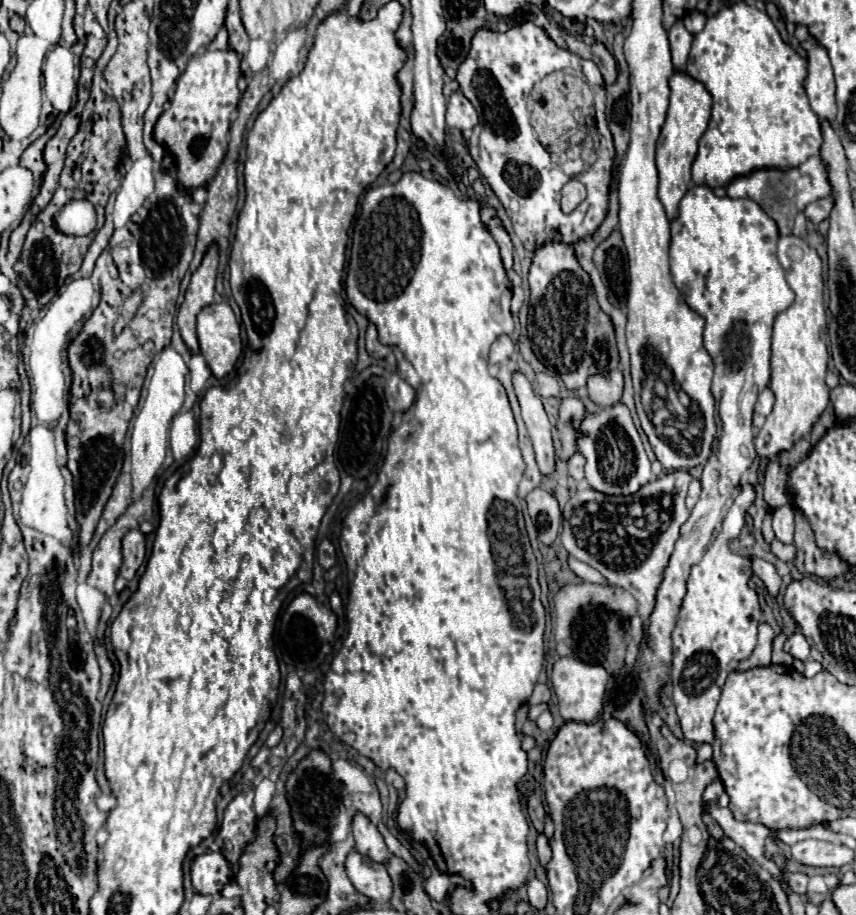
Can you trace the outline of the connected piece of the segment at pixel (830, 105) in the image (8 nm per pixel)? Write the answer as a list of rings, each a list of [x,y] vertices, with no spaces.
[[[802,24],[794,30],[796,40],[808,54],[808,76],[804,80],[804,90],[808,94],[812,110],[820,120],[830,120],[834,124],[836,118],[836,100],[834,100],[834,74],[830,66],[830,58],[826,48],[804,28]]]

